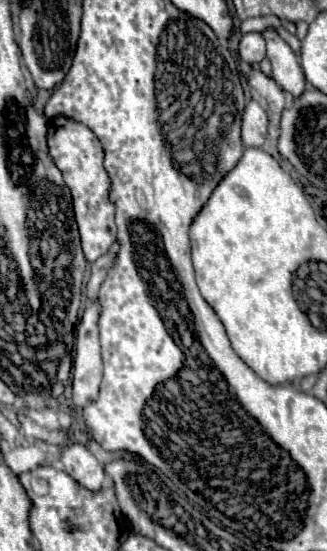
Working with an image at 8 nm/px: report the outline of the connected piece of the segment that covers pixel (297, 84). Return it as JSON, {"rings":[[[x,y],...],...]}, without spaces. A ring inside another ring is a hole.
{"rings":[[[266,28],[262,32],[268,48],[268,60],[272,62],[272,78],[282,90],[288,90],[294,98],[300,96],[306,88],[304,72],[298,64],[296,54],[292,48],[280,38],[280,34],[272,28]]]}

